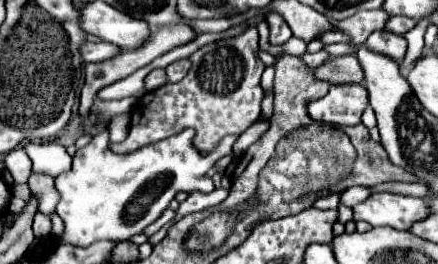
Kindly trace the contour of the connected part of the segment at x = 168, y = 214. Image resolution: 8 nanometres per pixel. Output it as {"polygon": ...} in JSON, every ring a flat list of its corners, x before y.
{"polygon":[[167,208,167,210,165,210,165,214,163,214,161,218,157,218,157,220,155,220,147,230,145,230,145,236,153,236,161,226,165,226,167,222,171,222,173,218,175,218,175,212,173,212,171,208]]}

